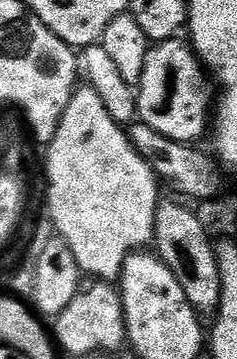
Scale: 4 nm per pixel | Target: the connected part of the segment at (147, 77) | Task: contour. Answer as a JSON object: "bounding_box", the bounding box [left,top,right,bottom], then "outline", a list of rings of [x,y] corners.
{"bounding_box":[136,41,215,143],"outline":[[[159,41],[150,48],[147,63],[143,63],[143,79],[136,86],[137,116],[144,125],[167,139],[197,143],[204,133],[206,136],[211,125],[211,114],[215,109],[214,86],[201,60],[182,41]]]}

